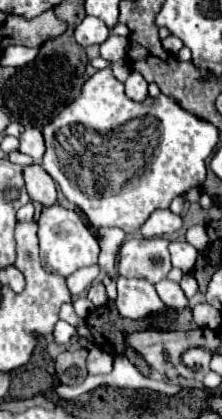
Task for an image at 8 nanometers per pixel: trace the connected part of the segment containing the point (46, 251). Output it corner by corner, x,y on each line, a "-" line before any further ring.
59,203
53,207
47,207
41,211
39,217
39,245
41,245
41,263
47,271
53,271
57,275
69,277
81,267
95,265
99,259
99,241
95,233
89,231
89,227
83,223
77,211
69,211
61,207

